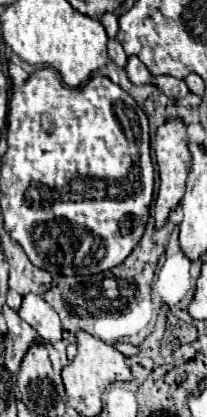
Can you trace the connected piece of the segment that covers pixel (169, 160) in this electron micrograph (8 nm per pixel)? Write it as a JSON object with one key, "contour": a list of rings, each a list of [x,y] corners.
{"contour":[[[173,119],[173,121],[167,121],[165,125],[161,125],[157,135],[155,135],[155,147],[153,149],[155,149],[159,177],[161,177],[153,217],[155,217],[155,229],[161,229],[167,223],[169,213],[179,205],[179,201],[185,195],[185,183],[187,183],[189,167],[191,167],[191,151],[187,147],[187,127],[185,127],[185,123],[181,119]]]}

